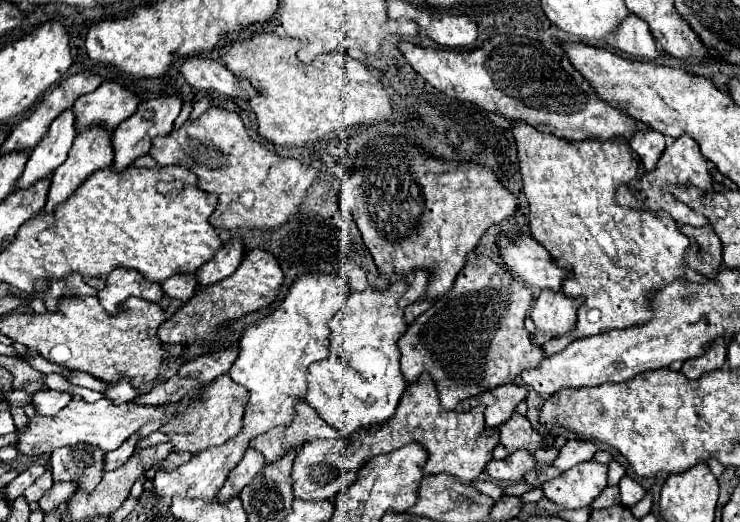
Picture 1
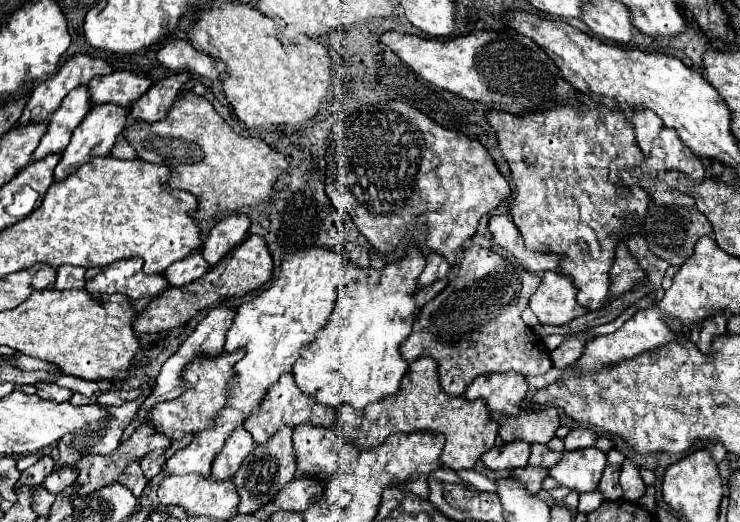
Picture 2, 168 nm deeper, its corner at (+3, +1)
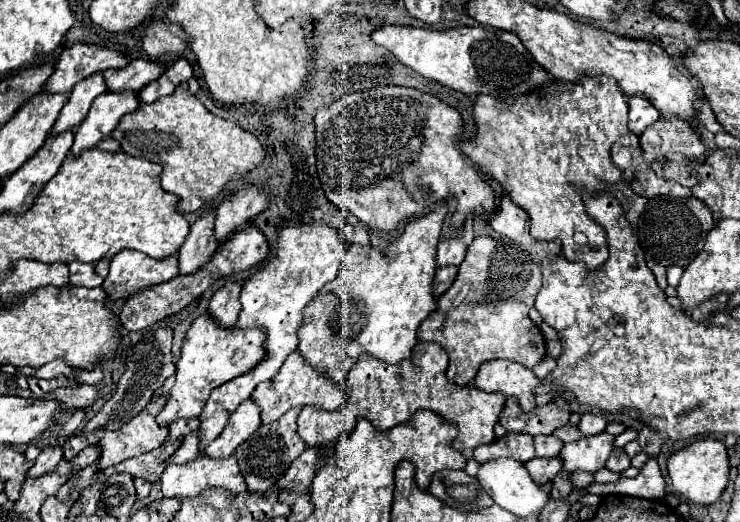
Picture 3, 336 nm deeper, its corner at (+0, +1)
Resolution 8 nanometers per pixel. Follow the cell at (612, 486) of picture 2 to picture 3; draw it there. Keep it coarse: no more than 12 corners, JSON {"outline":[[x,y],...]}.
{"outline":[[614,448],[606,468],[622,472],[630,466],[624,448]]}

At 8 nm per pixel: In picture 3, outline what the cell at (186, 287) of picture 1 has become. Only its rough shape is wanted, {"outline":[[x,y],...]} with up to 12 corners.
{"outline":[[214,210],[190,226],[180,246],[180,274],[192,274],[218,248]]}

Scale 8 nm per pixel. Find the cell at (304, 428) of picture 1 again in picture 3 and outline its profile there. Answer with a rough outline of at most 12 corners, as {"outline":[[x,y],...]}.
{"outline":[[300,352],[274,378],[256,386],[252,400],[262,422],[294,406],[336,410],[343,384],[314,370]]}

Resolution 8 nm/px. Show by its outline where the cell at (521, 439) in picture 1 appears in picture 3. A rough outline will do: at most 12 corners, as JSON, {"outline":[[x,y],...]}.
{"outline":[[508,398],[500,424],[508,432],[552,434],[568,424],[570,404],[556,398],[522,412]]}

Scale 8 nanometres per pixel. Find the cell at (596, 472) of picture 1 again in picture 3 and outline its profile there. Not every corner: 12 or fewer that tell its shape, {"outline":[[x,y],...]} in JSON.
{"outline":[[600,432],[564,444],[564,470],[604,468],[614,436]]}

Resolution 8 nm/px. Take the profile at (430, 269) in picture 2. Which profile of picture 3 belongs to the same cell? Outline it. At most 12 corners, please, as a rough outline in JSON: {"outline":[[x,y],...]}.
{"outline":[[444,238],[438,266],[458,266],[468,246],[462,238]]}

